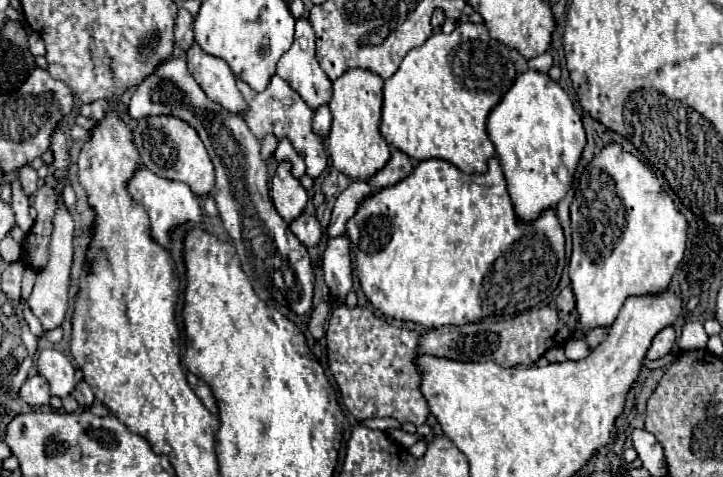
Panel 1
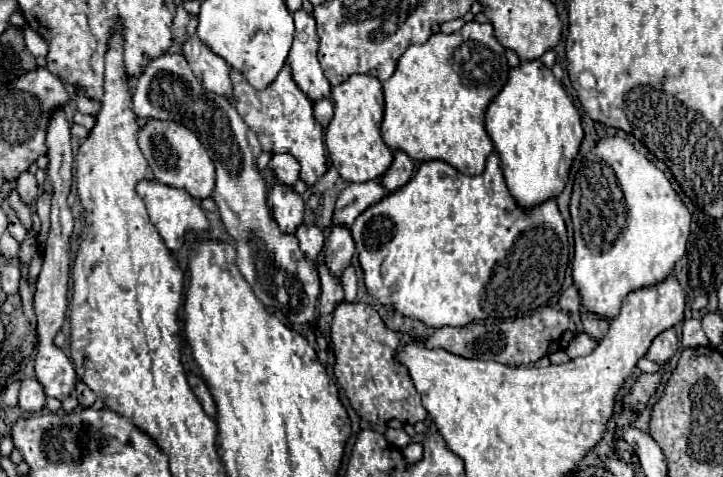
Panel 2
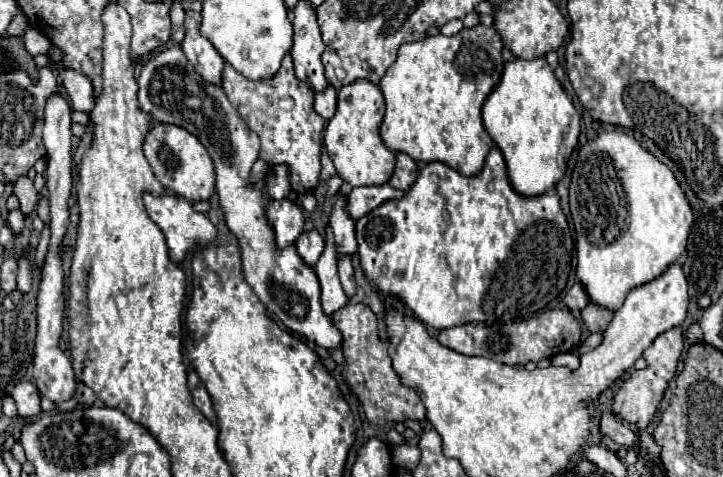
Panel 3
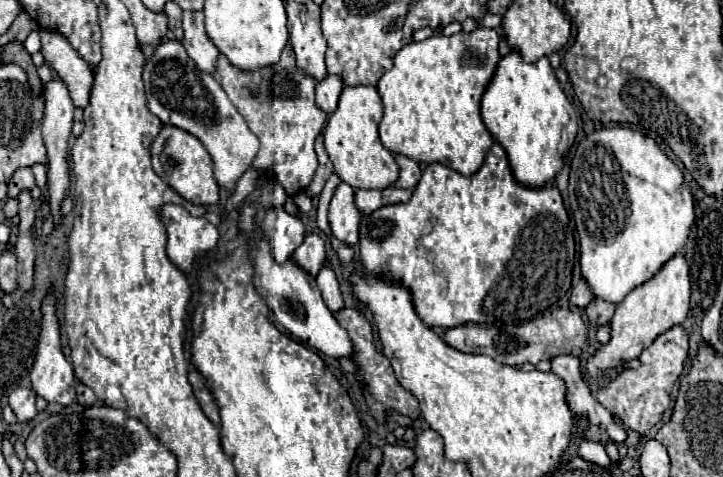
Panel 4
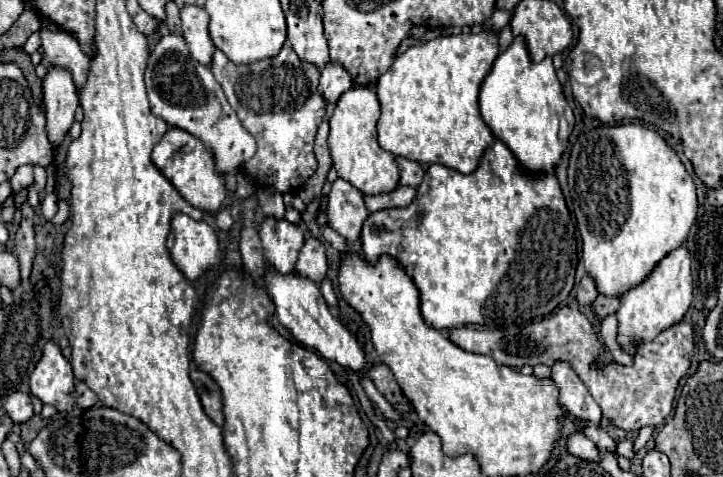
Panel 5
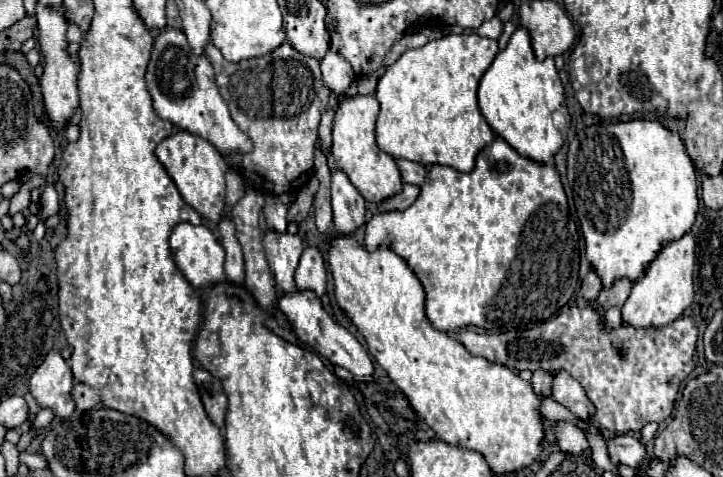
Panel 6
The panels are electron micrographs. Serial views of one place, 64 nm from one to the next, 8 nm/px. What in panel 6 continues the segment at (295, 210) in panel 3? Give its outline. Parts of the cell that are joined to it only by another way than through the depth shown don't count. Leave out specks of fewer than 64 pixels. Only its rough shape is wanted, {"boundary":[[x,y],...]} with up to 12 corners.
{"boundary":[[268,230],[262,244],[276,284],[296,290],[298,234]]}

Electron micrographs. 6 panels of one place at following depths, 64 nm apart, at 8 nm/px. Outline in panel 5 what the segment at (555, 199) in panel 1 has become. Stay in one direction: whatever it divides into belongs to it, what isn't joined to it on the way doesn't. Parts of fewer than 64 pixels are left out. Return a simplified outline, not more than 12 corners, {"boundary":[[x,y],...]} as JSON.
{"boundary":[[496,58],[480,114],[528,172],[552,172],[573,111],[552,58]]}

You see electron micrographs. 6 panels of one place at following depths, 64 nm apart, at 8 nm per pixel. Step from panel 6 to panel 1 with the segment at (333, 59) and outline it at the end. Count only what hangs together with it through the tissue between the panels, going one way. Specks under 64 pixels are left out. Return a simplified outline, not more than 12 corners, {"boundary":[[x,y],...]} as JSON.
{"boundary":[[328,106],[314,114],[312,130],[326,138],[332,126]]}

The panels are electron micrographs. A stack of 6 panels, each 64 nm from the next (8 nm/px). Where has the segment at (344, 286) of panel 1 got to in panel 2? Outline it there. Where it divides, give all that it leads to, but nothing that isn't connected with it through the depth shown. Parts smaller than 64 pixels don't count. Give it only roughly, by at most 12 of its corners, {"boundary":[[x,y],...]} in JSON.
{"boundary":[[334,226],[324,252],[328,272],[340,280],[350,266],[350,230]]}

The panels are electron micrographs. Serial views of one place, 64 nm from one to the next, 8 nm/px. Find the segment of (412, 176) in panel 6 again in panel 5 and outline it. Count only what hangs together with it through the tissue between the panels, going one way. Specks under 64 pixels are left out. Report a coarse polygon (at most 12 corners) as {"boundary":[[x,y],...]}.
{"boundary":[[396,158],[400,186],[418,188],[424,170],[418,162]]}

